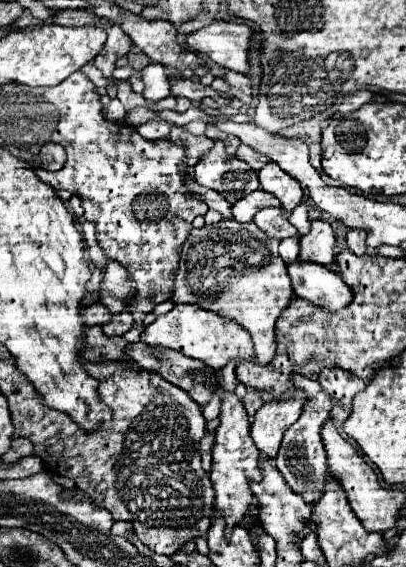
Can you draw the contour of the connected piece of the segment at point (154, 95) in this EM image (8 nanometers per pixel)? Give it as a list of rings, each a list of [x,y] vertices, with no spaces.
[[[152,62],[148,64],[144,70],[142,70],[142,82],[144,82],[144,92],[142,96],[156,102],[160,98],[166,98],[170,96],[170,84],[166,80],[166,68],[158,62]]]

